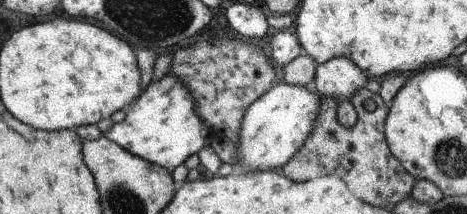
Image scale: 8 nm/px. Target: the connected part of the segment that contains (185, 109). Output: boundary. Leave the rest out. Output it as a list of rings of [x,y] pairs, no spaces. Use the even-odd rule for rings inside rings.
[[[167,74],[159,81],[151,82],[128,107],[125,119],[115,123],[102,135],[132,155],[171,172],[185,164],[191,155],[199,153],[205,145],[211,144],[214,137],[197,115],[189,89],[183,81],[179,81],[179,77]]]

